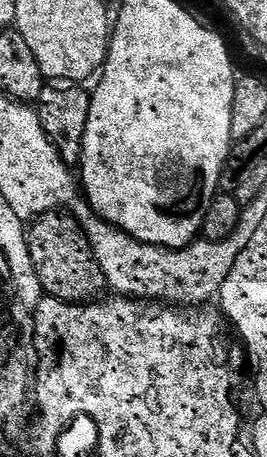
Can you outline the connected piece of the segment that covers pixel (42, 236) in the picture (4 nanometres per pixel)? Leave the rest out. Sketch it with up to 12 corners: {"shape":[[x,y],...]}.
{"shape":[[68,212],[27,227],[32,273],[61,302],[105,293],[84,229]]}

